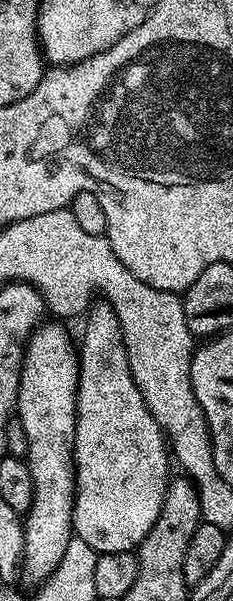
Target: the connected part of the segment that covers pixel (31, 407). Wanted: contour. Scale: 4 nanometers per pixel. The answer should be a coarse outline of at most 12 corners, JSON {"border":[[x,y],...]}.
{"border":[[63,322],[24,349],[16,415],[34,501],[23,574],[74,537],[80,357]]}

